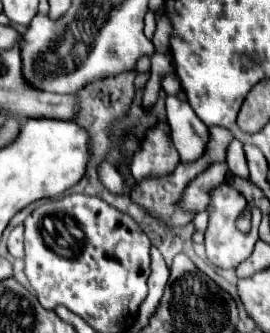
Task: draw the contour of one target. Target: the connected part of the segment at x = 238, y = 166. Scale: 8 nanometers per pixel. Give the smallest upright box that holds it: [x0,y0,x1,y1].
[228,140,249,178]

